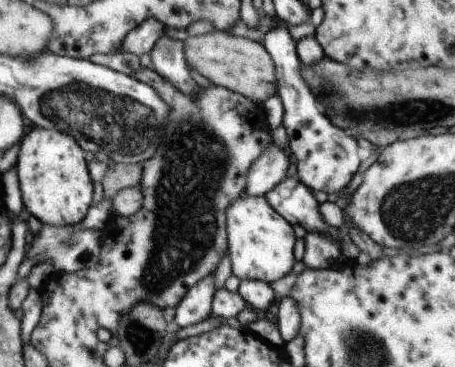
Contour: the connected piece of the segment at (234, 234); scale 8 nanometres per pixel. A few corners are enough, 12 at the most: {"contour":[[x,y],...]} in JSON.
{"contour":[[264,196],[226,206],[231,273],[291,274],[293,230]]}

